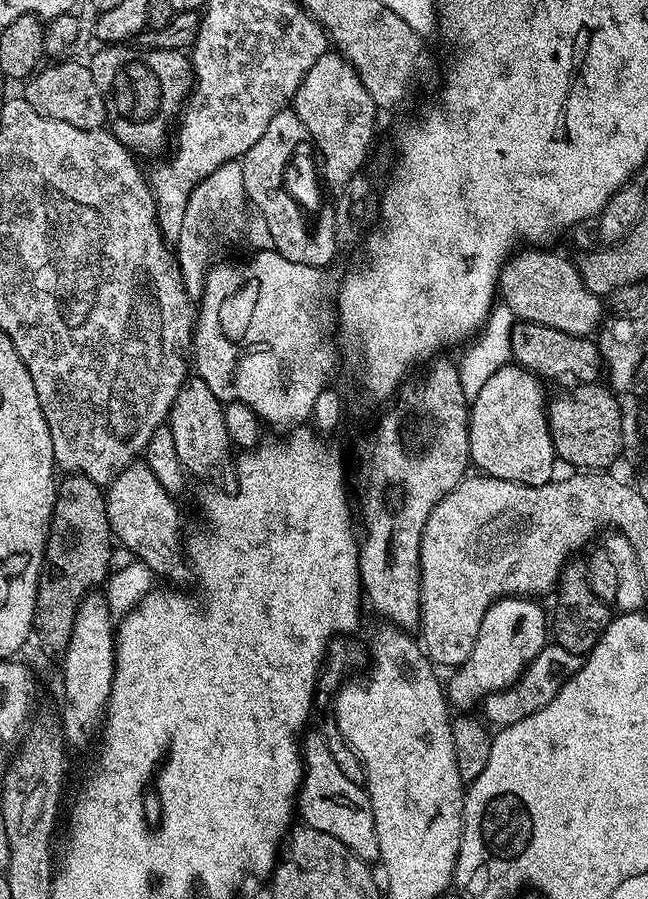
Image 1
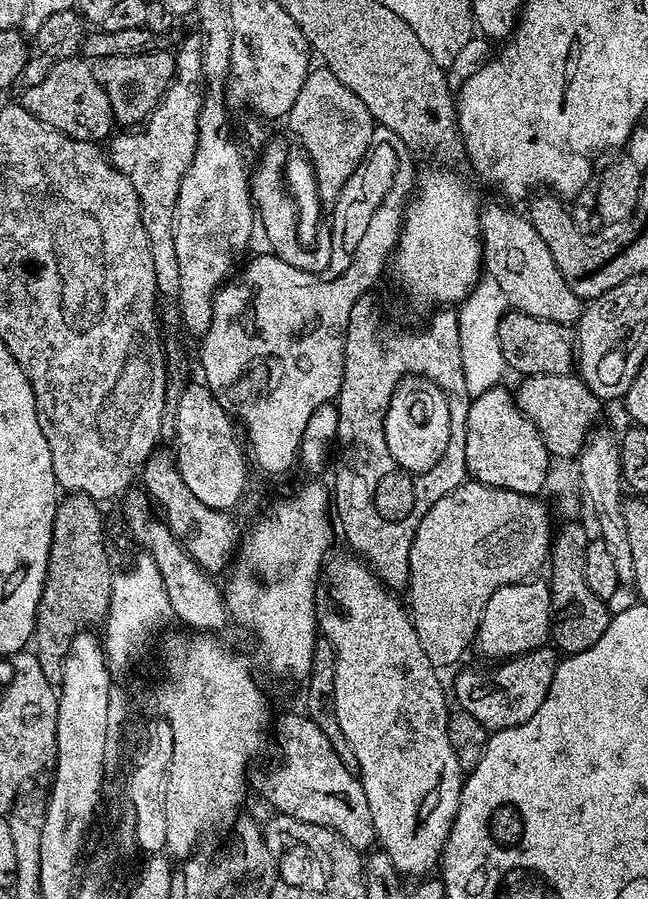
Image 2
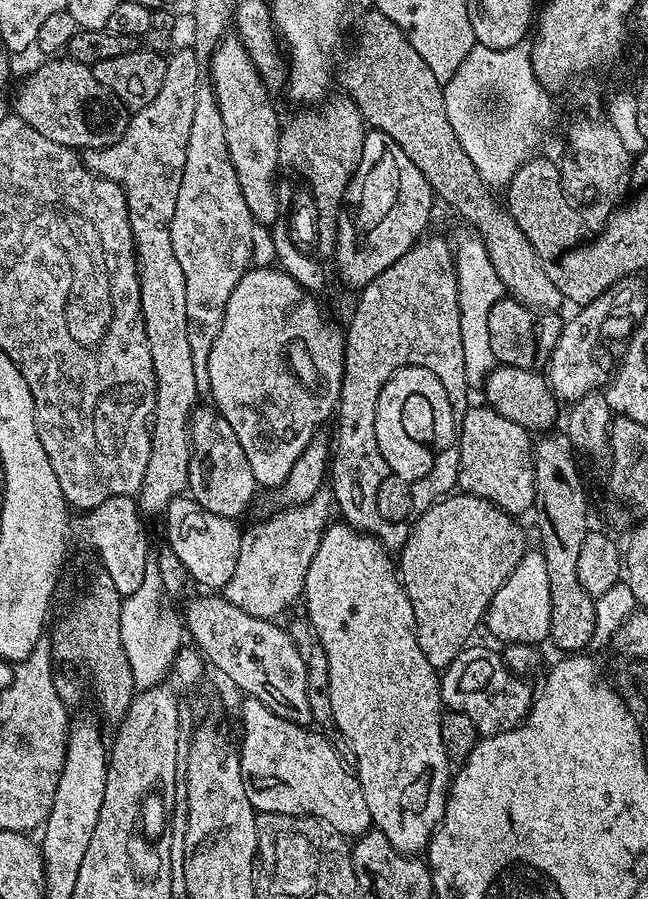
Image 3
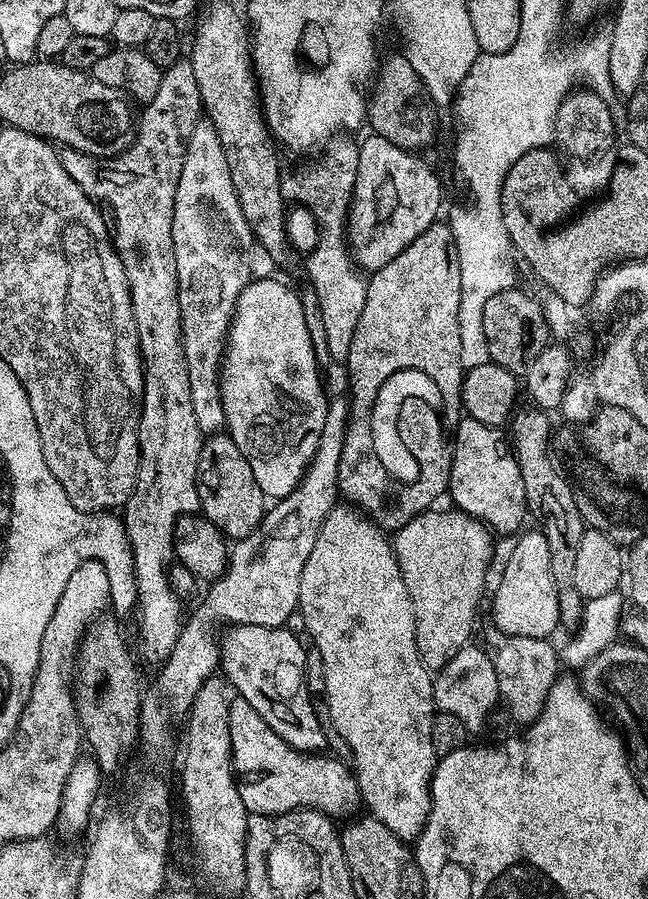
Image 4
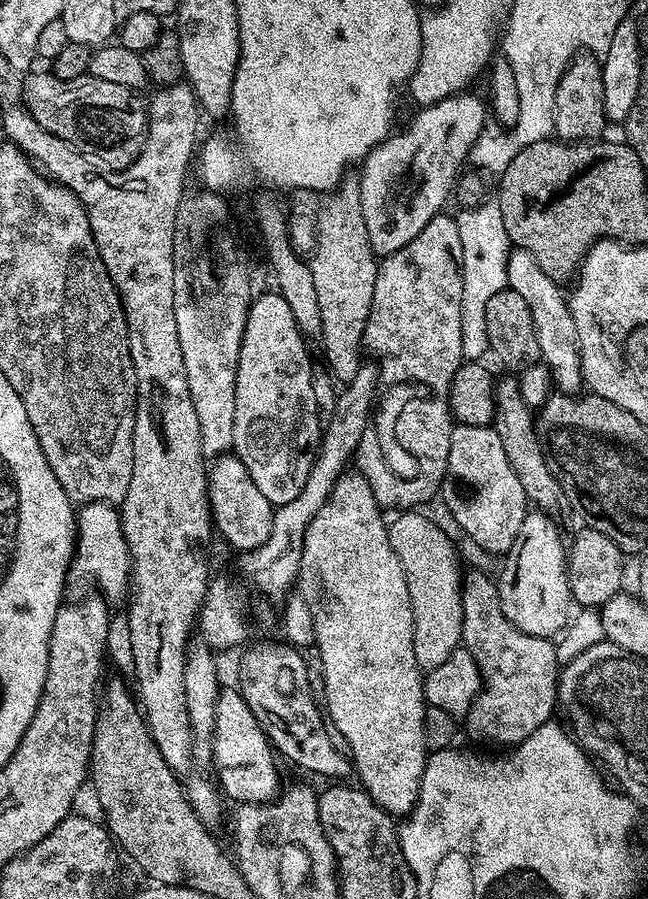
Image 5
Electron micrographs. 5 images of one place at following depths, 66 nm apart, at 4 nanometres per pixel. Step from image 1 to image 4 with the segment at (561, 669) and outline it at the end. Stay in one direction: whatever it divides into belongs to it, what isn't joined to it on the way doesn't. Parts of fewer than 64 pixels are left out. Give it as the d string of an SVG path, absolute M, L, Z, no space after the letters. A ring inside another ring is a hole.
M472 647L460 648L458 654L454 654L450 662L446 662L446 666L442 666L435 673L432 682L432 701L439 711L454 714L454 718L462 722L467 732L476 734L483 730L484 723L488 720L488 711L498 704L498 689L496 671L487 651L483 647Z

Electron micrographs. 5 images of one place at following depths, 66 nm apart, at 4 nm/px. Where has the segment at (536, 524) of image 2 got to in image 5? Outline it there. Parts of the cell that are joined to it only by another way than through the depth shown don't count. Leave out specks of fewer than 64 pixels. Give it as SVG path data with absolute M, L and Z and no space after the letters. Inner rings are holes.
M404 510L396 521L388 524L390 546L402 562L406 574L406 590L410 590L410 606L414 622L414 658L422 670L442 666L452 651L461 647L462 634L462 571L452 540L420 510Z

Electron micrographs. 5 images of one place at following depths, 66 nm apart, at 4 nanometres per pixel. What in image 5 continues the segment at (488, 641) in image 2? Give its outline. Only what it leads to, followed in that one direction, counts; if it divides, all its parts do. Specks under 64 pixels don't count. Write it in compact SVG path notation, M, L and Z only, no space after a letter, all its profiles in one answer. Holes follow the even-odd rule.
M544 510L529 511L528 517L518 529L518 538L514 538L514 546L503 557L504 569L498 575L500 589L500 605L502 614L514 622L518 630L531 636L555 637L564 631L570 619L570 597L568 594L568 569L566 567L566 544L560 541L560 532L554 521Z

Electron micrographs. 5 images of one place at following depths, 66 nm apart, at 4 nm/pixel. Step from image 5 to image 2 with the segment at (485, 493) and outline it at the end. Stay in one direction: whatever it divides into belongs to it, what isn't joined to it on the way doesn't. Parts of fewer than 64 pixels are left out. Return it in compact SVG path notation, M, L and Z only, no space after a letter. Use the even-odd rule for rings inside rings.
M497 386L486 390L486 394L475 397L468 405L466 418L466 466L467 475L477 480L479 484L489 484L495 488L505 488L523 496L539 497L540 491L545 491L545 484L550 471L550 453L542 442L540 431L534 421L520 411L514 403L514 396L504 386Z

